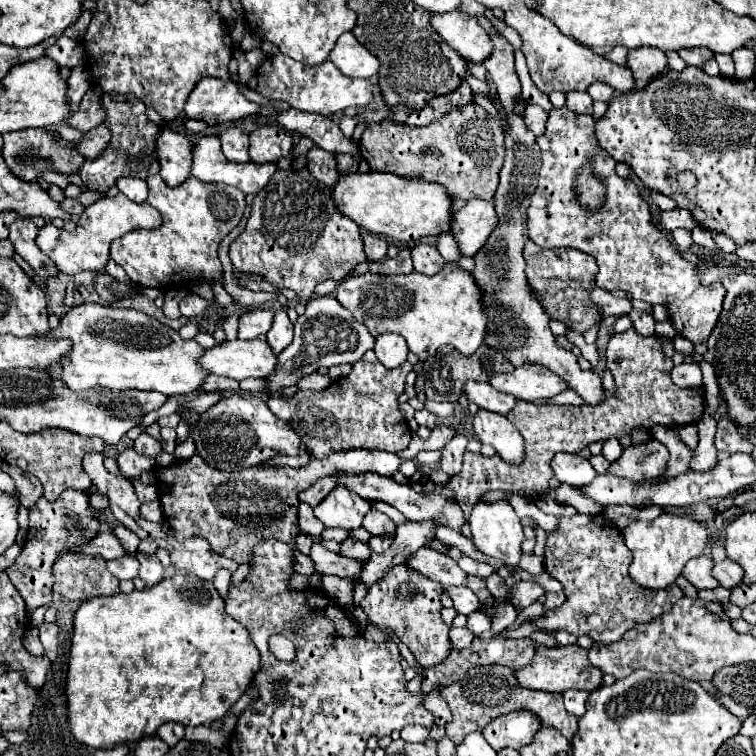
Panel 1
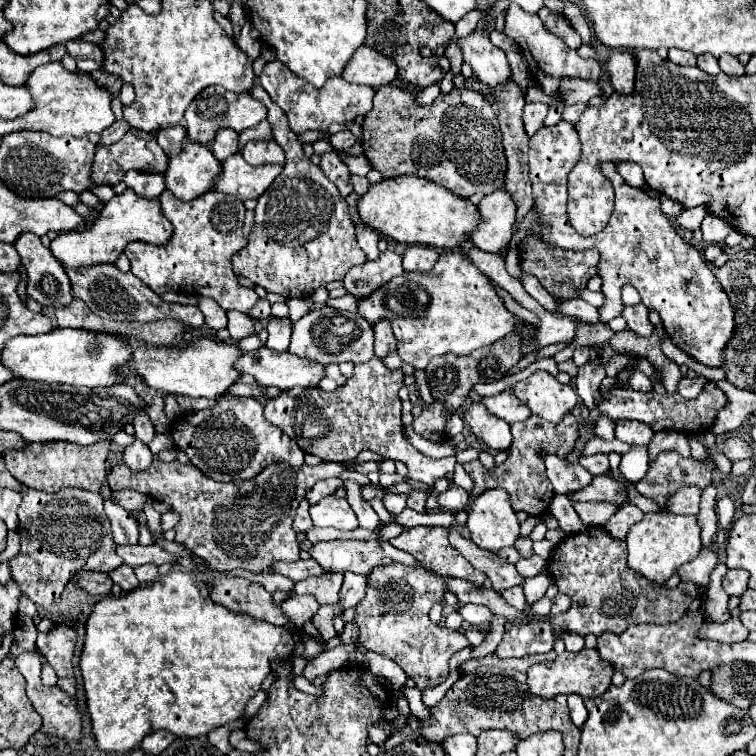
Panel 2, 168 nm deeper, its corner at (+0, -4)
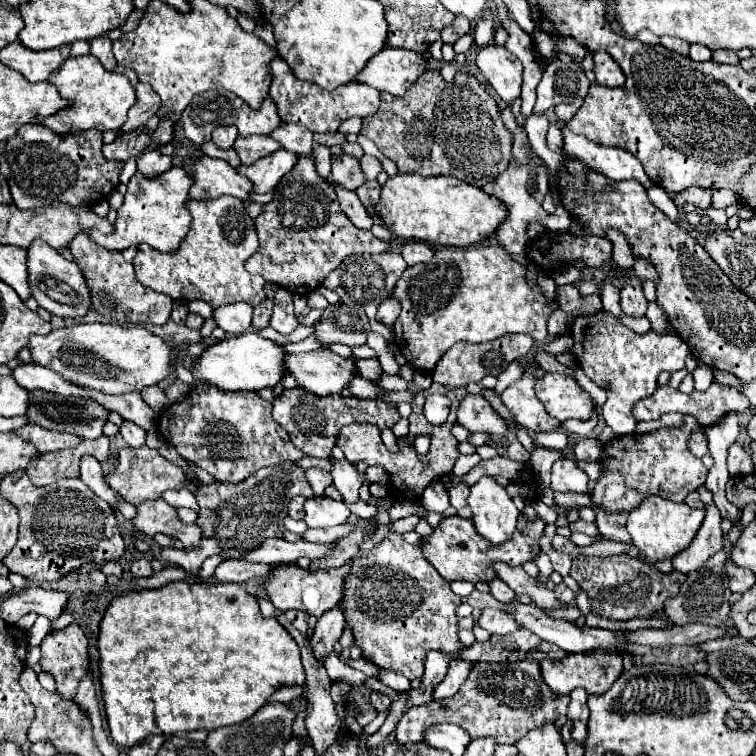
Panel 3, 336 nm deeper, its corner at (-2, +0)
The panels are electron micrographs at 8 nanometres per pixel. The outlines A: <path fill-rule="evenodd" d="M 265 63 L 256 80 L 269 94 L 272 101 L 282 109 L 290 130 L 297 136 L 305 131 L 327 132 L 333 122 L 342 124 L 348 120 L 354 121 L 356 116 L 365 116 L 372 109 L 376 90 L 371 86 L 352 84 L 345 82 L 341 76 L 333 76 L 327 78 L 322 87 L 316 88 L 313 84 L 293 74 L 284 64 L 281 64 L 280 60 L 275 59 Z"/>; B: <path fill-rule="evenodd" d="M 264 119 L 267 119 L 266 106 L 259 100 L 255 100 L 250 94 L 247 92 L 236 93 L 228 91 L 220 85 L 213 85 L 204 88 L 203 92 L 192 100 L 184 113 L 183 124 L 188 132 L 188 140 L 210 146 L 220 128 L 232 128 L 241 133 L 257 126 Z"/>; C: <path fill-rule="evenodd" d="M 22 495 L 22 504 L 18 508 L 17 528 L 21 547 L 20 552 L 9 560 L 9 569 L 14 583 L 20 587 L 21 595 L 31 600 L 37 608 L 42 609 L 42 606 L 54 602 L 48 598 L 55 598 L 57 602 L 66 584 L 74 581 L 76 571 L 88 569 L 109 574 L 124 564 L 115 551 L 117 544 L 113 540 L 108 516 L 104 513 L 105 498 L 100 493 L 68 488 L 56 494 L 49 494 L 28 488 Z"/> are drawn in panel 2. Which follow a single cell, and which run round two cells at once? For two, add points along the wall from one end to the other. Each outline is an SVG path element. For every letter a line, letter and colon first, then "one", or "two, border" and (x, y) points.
A: one
B: one
C: one

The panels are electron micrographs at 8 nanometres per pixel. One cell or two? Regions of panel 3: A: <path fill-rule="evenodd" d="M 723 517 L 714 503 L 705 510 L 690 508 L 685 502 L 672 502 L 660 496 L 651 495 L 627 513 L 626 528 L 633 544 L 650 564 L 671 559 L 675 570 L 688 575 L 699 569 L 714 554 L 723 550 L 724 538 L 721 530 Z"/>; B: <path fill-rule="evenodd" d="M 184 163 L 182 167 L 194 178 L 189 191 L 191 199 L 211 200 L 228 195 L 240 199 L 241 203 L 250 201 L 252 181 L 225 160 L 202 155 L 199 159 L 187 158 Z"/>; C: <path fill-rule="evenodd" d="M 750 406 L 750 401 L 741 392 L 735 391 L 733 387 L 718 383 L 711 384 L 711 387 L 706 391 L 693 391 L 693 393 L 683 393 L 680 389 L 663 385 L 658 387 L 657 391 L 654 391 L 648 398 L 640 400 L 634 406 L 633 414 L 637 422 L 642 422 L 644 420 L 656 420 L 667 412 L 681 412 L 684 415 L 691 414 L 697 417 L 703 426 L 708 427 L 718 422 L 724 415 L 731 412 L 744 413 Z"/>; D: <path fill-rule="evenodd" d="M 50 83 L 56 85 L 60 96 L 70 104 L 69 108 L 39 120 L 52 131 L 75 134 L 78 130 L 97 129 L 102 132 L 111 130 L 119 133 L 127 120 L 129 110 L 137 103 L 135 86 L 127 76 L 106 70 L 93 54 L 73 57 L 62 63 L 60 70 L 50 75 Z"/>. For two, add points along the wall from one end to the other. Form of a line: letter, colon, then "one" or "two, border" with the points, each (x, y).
A: two, border (705, 510), (704, 517), (689, 544), (670, 558)
B: one
C: one
D: one

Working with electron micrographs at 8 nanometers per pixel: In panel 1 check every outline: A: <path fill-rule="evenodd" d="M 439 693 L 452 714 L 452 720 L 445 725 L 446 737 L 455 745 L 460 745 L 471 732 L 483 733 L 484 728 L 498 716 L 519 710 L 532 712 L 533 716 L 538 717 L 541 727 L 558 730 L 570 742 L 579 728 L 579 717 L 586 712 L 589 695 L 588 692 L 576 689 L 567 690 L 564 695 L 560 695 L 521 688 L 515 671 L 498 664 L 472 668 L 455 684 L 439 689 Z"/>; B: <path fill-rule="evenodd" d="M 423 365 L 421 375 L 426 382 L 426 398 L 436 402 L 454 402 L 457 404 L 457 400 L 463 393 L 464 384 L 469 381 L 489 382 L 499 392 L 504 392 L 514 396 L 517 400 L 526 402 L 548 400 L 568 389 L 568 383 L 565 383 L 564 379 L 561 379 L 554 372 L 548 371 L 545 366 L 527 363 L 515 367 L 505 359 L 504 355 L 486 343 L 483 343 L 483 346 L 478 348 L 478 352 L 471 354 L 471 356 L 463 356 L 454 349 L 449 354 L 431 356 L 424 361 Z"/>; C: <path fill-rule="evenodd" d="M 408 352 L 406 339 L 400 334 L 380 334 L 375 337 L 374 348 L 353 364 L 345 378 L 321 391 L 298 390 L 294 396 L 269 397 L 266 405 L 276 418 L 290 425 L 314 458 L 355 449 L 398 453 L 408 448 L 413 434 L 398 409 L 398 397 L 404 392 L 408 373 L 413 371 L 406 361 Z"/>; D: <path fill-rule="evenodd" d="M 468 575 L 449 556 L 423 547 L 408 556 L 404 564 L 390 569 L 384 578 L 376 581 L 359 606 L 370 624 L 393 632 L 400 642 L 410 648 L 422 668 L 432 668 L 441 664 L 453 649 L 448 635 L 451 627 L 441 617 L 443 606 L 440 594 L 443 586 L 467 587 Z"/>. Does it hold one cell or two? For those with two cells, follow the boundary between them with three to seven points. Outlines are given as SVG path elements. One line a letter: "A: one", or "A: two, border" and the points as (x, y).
A: two, border (563, 695), (562, 701), (565, 708), (578, 717)
B: two, border (515, 367), (509, 372), (496, 373), (489, 381)
C: two, border (373, 349), (375, 356), (388, 367), (395, 367), (406, 361)
D: two, border (405, 563), (429, 579), (443, 585)

